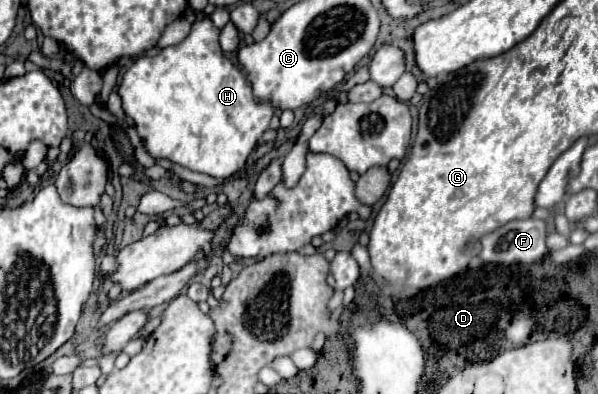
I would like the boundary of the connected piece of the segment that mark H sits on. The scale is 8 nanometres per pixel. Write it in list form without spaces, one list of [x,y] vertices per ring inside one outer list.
[[[205,18],[195,22],[191,34],[177,46],[163,48],[157,56],[139,56],[125,72],[119,86],[119,96],[127,116],[135,122],[137,132],[145,140],[145,148],[153,158],[167,158],[179,166],[209,174],[213,178],[229,178],[245,166],[257,140],[269,128],[273,108],[253,100],[243,72],[221,52],[217,42],[219,32],[221,30]]]

